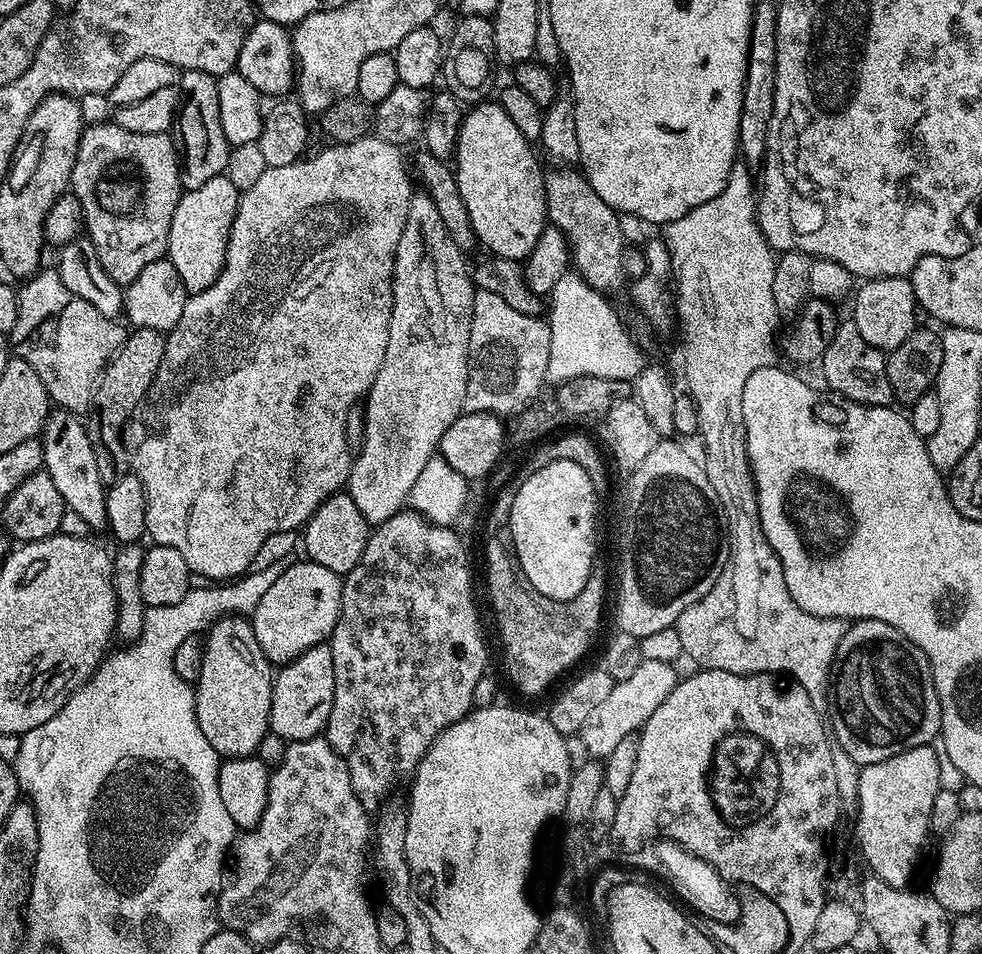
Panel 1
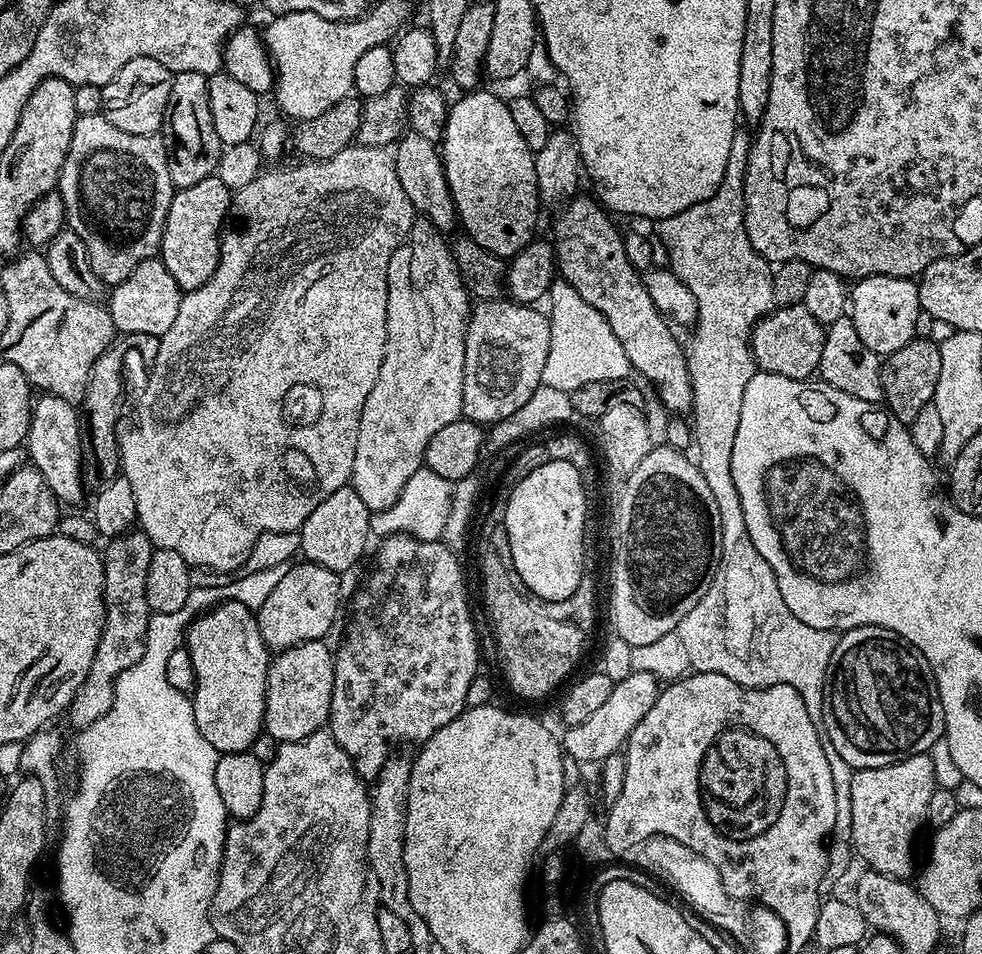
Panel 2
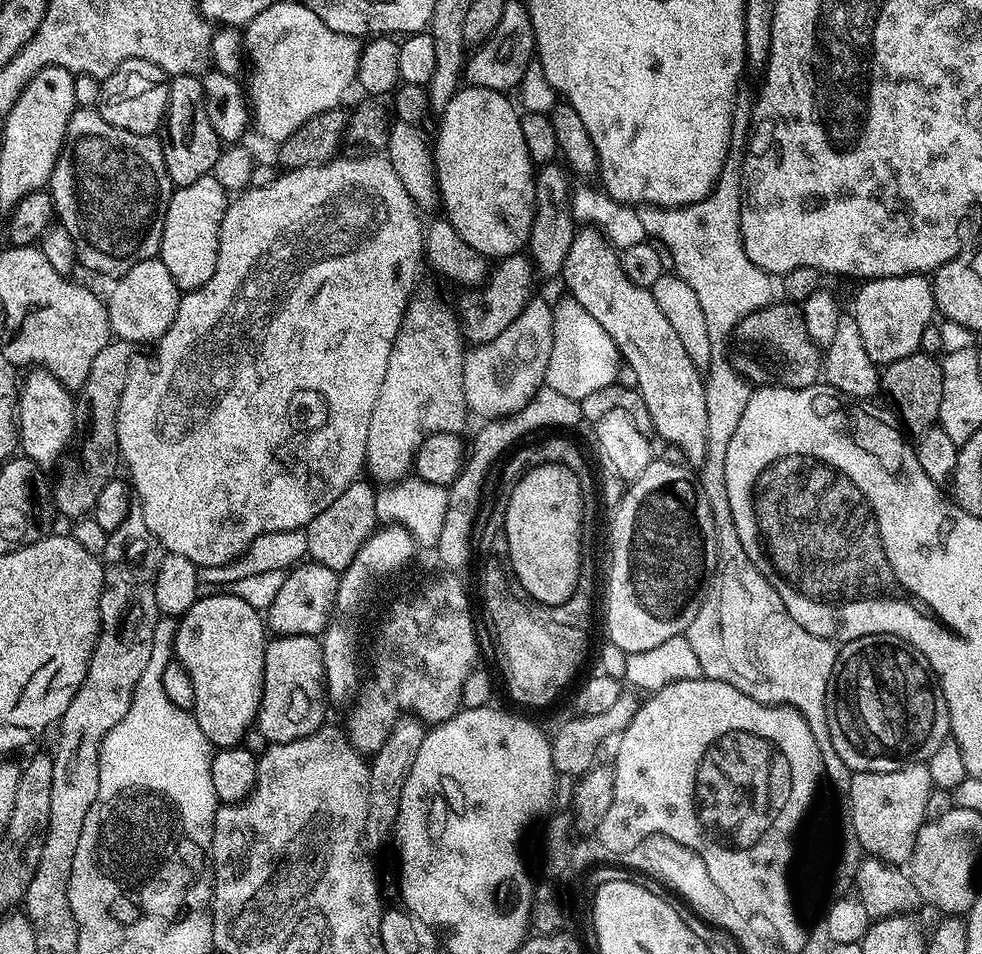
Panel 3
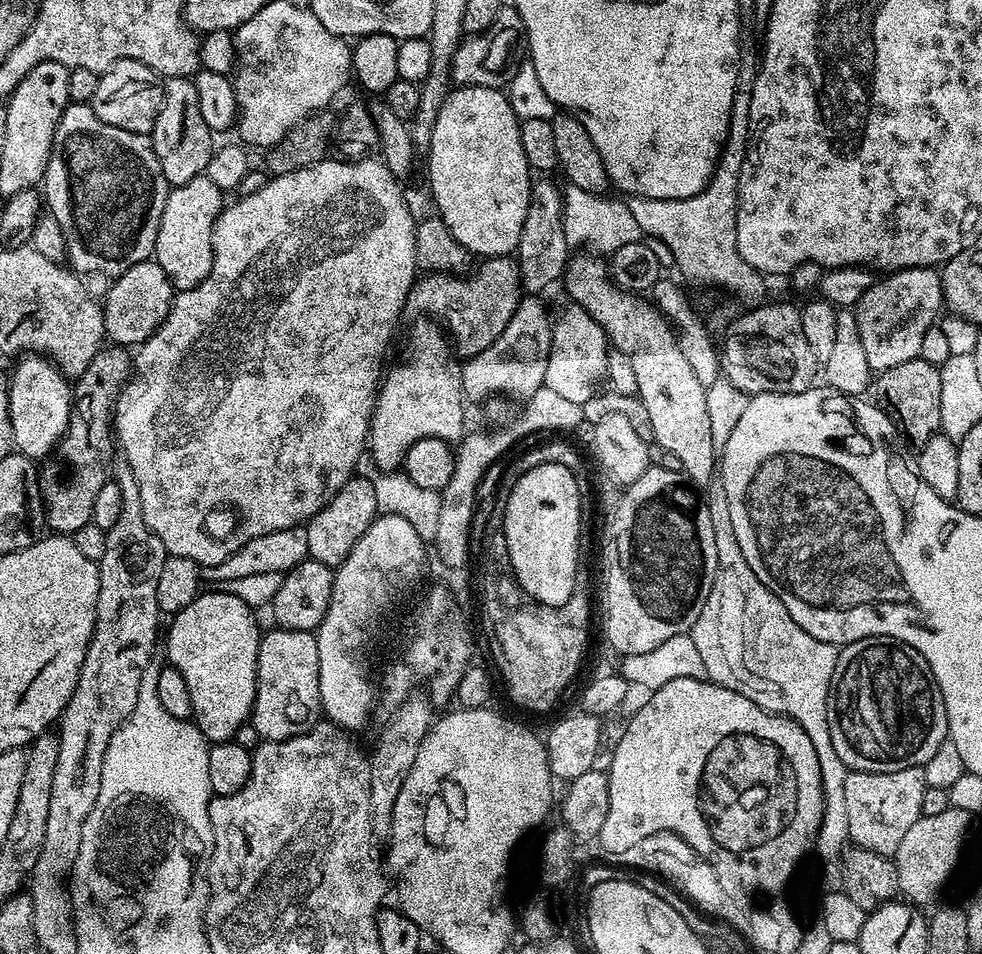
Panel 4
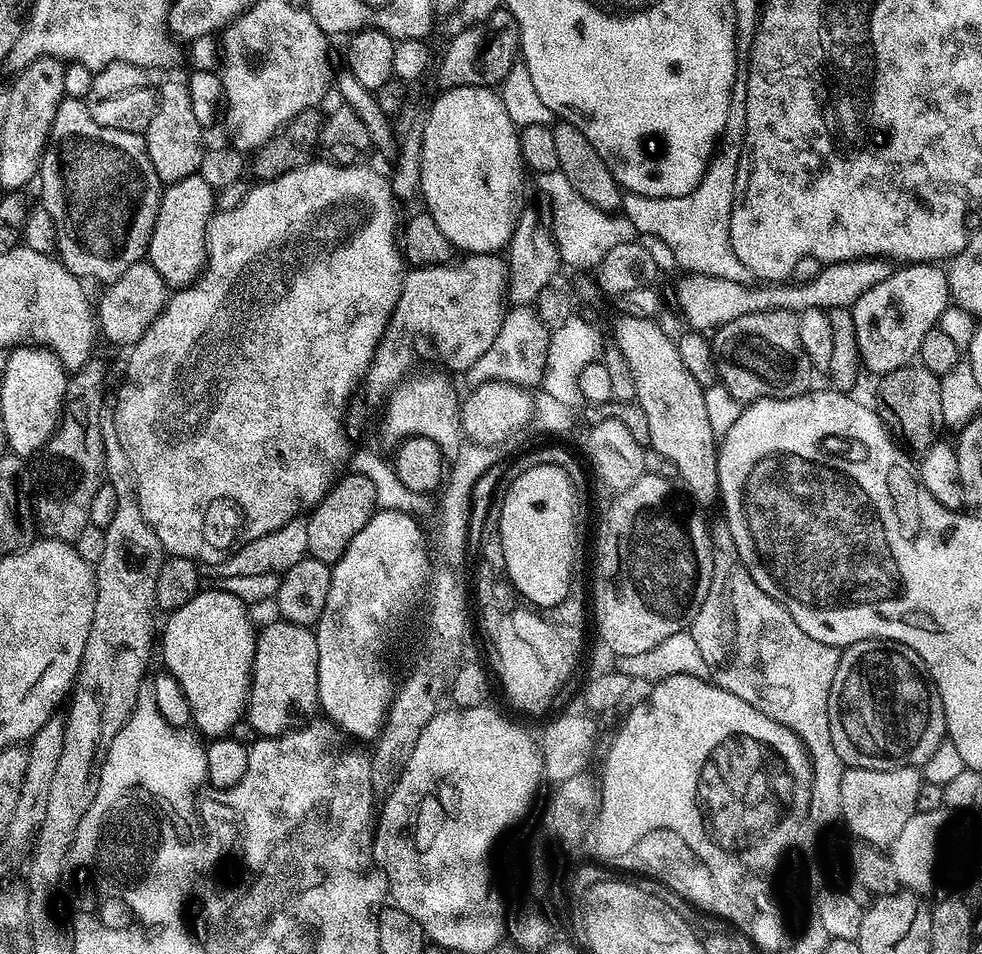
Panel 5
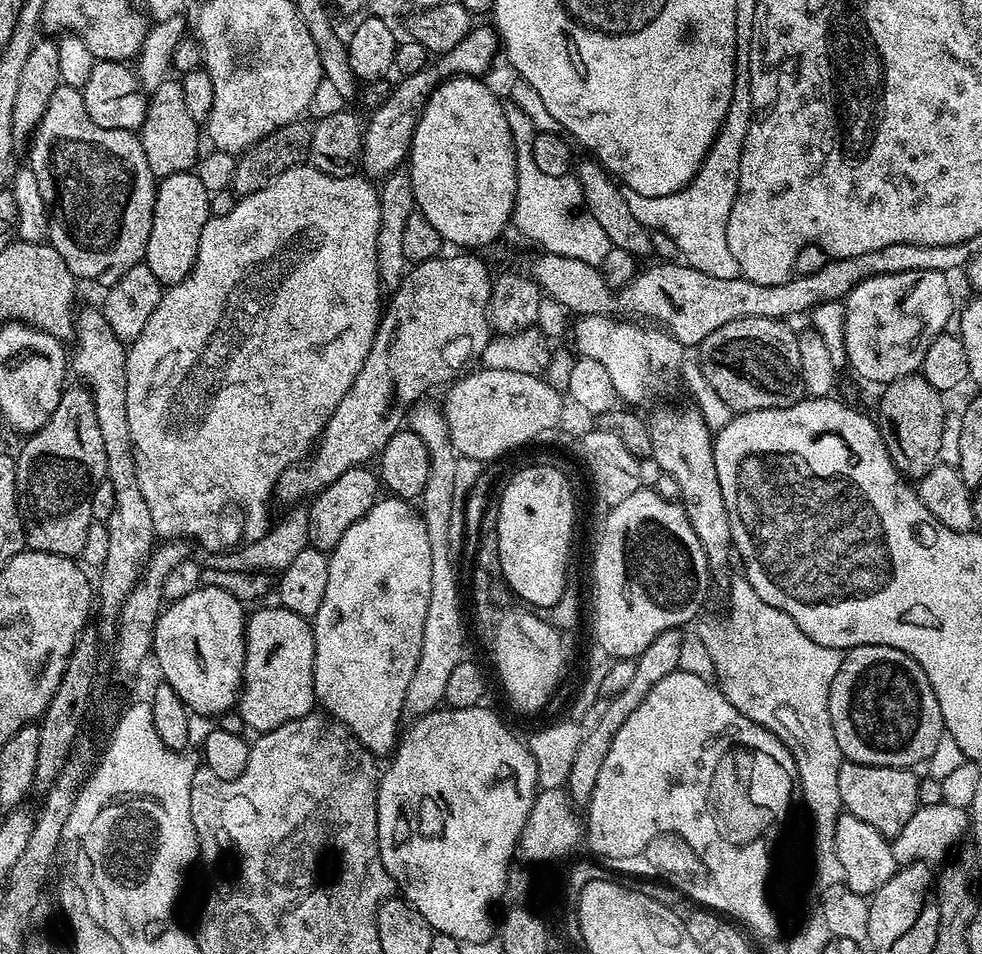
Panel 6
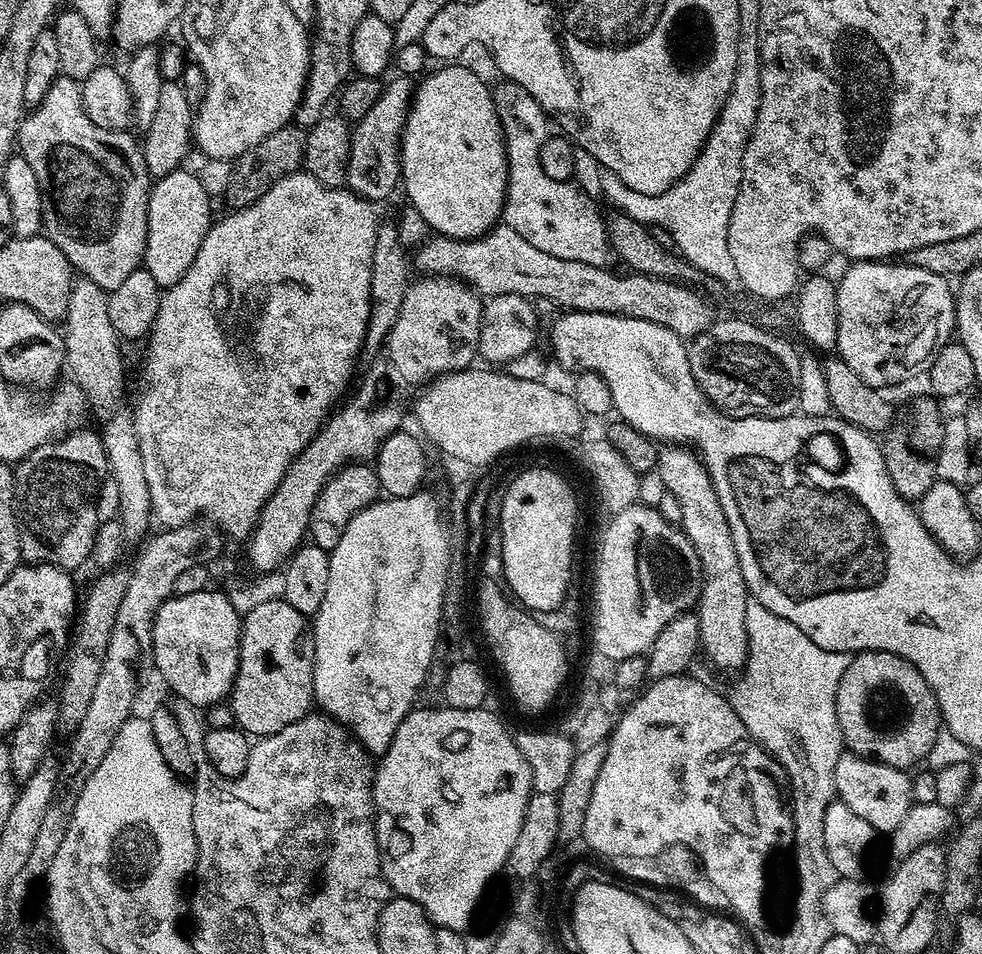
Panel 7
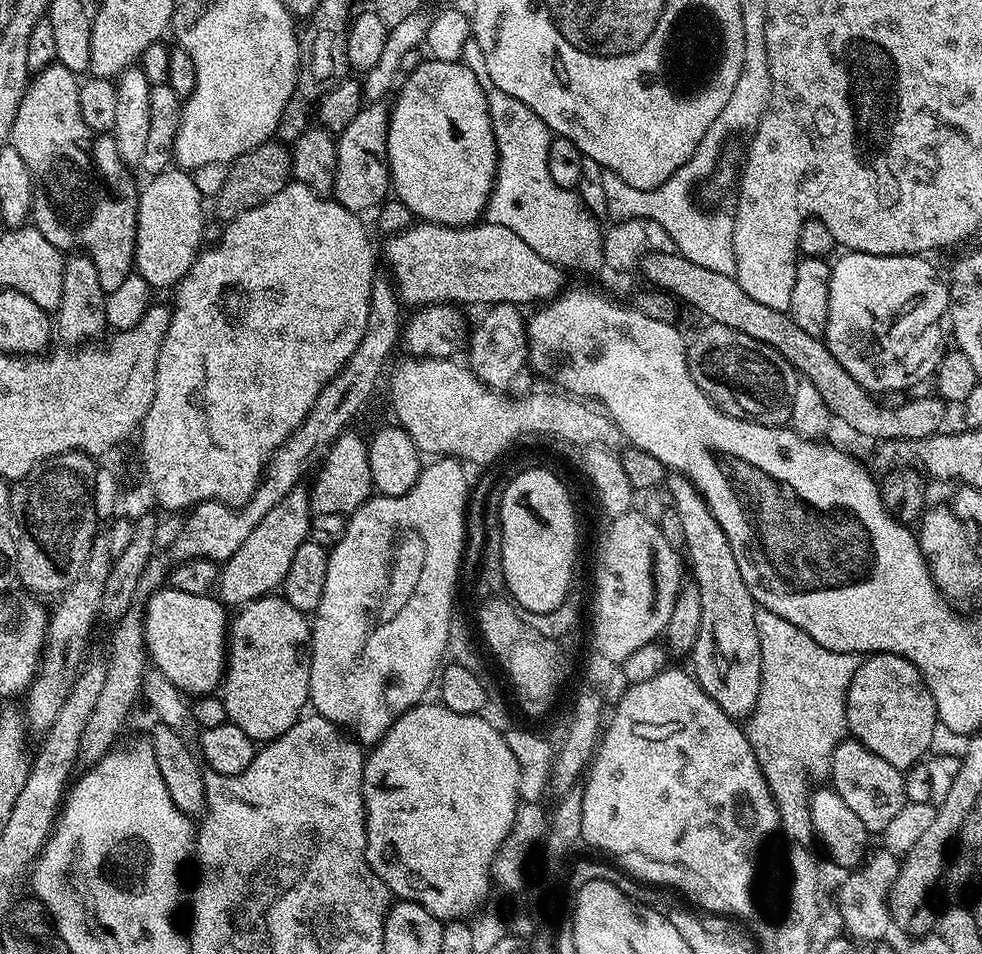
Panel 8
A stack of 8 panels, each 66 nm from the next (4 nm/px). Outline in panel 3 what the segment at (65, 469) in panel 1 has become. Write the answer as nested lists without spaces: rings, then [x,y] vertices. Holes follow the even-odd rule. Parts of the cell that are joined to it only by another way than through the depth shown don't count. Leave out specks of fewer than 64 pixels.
[[[32,370],[28,377],[23,377],[20,389],[20,407],[18,409],[18,444],[23,455],[29,456],[35,464],[48,470],[50,466],[68,448],[68,443],[73,443],[76,432],[76,402],[73,393],[63,388],[49,372],[43,370]]]

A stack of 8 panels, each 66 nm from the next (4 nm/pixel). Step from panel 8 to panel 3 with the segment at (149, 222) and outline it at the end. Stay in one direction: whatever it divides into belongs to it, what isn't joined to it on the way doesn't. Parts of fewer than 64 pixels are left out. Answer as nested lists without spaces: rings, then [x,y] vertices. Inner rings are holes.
[[[211,174],[198,178],[198,182],[190,182],[190,186],[182,186],[173,191],[166,210],[158,259],[166,266],[166,270],[170,270],[170,274],[174,274],[174,282],[180,287],[181,293],[192,292],[195,288],[206,286],[206,282],[210,282],[210,277],[214,275],[214,266],[218,266],[220,227],[229,203],[229,193],[225,192],[223,186]]]

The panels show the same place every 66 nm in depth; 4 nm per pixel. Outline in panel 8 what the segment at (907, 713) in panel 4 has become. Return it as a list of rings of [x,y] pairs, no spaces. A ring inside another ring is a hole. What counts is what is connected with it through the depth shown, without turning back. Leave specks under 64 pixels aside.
[[[878,652],[861,659],[860,669],[848,687],[846,698],[846,718],[848,719],[848,732],[860,741],[878,758],[886,758],[890,766],[907,770],[921,763],[929,755],[930,738],[938,734],[938,713],[936,703],[917,670],[905,656],[895,656],[889,652]]]

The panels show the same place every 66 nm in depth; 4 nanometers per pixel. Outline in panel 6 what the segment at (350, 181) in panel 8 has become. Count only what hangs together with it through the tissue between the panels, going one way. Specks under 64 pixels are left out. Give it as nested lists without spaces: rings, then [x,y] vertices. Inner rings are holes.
[[[495,27],[472,28],[448,53],[445,51],[439,57],[441,60],[437,64],[436,61],[430,62],[425,68],[418,70],[418,74],[397,79],[390,98],[386,98],[382,106],[371,109],[369,116],[372,117],[364,124],[364,153],[360,156],[363,175],[373,182],[380,182],[397,171],[403,165],[400,163],[409,159],[416,123],[420,120],[432,91],[444,81],[451,80],[453,76],[483,77],[483,72],[495,62],[496,52],[498,56],[501,48],[500,37]]]

